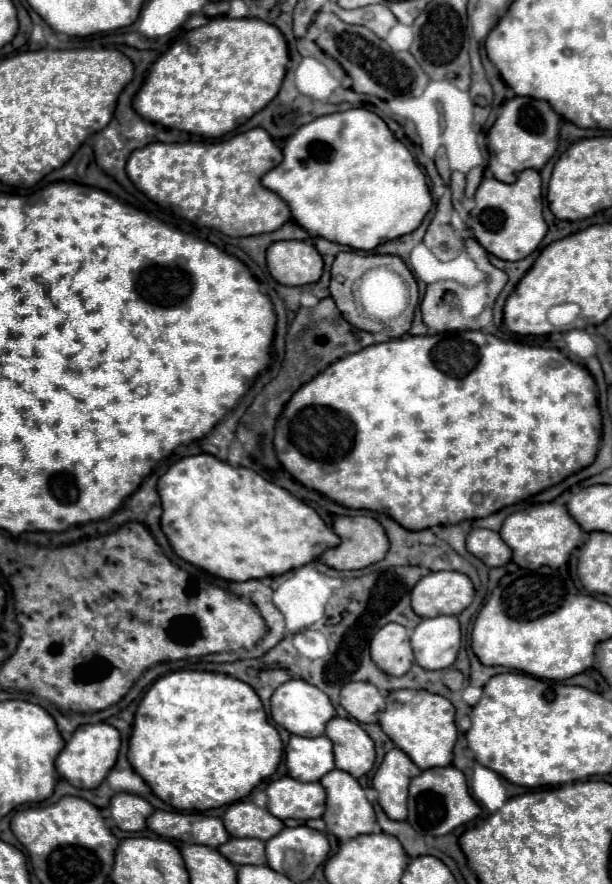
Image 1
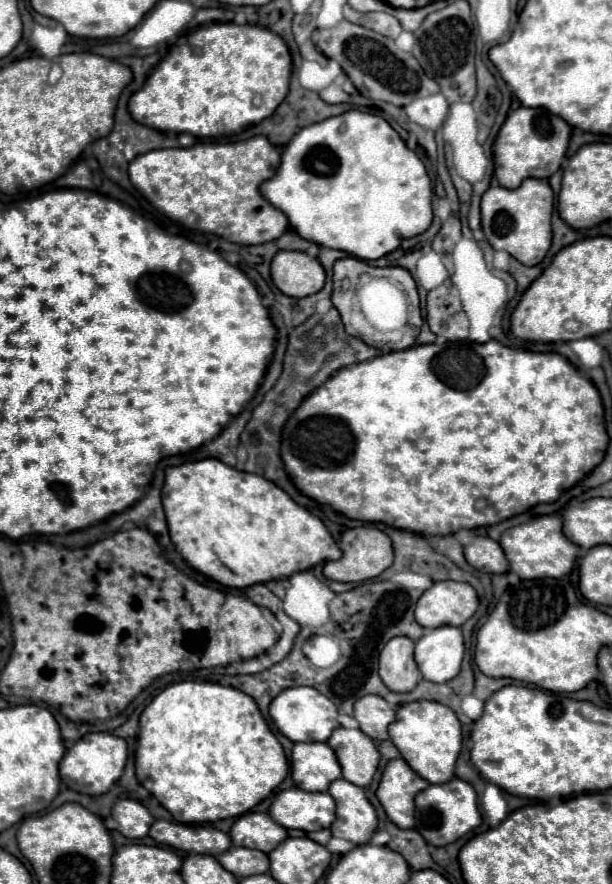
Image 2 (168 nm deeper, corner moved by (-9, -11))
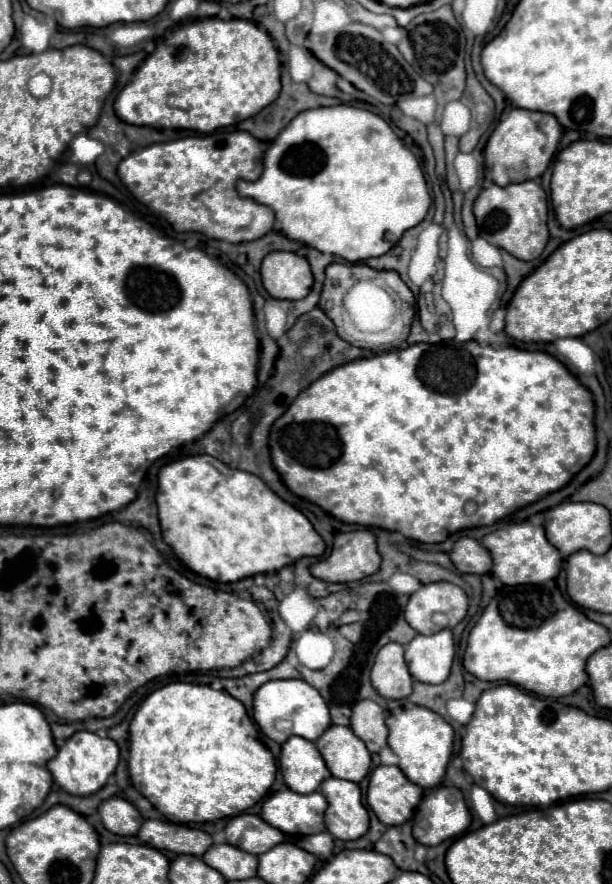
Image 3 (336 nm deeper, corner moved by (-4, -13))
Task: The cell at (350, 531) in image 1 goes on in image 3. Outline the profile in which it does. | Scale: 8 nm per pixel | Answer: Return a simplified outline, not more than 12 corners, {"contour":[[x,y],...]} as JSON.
{"contour":[[338,533],[310,573],[328,583],[370,577],[380,567],[376,537]]}

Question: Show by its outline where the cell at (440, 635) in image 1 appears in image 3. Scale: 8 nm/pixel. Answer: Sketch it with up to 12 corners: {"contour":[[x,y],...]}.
{"contour":[[450,629],[416,635],[406,645],[406,665],[420,683],[450,675]]}

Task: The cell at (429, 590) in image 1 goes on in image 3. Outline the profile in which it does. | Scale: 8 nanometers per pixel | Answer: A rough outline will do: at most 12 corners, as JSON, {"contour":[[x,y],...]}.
{"contour":[[428,583],[404,609],[416,633],[454,629],[468,597],[452,583]]}

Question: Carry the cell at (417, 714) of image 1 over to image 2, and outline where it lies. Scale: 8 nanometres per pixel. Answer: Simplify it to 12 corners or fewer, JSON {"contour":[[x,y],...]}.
{"contour":[[437,701],[397,709],[389,727],[429,783],[455,777],[461,723]]}

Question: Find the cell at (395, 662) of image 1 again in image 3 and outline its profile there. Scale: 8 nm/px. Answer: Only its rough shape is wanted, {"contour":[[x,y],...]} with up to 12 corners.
{"contour":[[384,645],[372,667],[372,687],[384,699],[412,693],[404,647]]}

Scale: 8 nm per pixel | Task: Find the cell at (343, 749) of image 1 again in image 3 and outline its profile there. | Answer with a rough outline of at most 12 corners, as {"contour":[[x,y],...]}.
{"contour":[[350,727],[316,741],[330,773],[360,783],[370,753]]}

